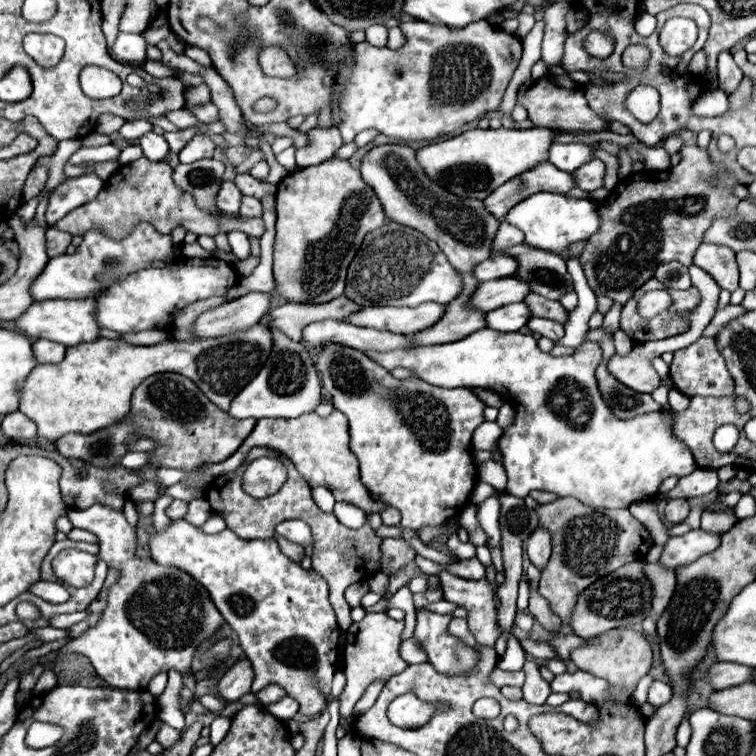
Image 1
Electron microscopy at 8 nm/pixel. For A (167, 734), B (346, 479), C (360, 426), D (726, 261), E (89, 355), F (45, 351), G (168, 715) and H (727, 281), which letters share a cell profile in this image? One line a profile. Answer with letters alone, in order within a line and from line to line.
A
B
C
D H
E
F
G

